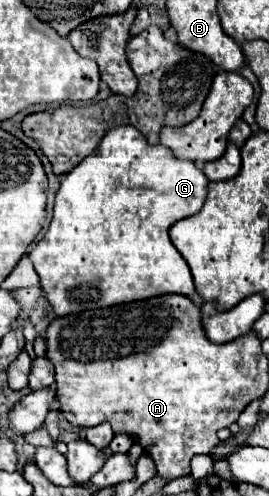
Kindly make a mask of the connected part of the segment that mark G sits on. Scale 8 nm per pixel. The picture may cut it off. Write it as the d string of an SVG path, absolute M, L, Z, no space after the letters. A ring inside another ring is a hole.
M134 126L112 128L102 138L100 146L64 176L56 194L50 228L28 254L54 312L64 316L162 294L194 296L190 268L170 242L168 230L184 216L196 214L206 200L206 192L208 178L192 160L176 158L164 144L148 144Z

